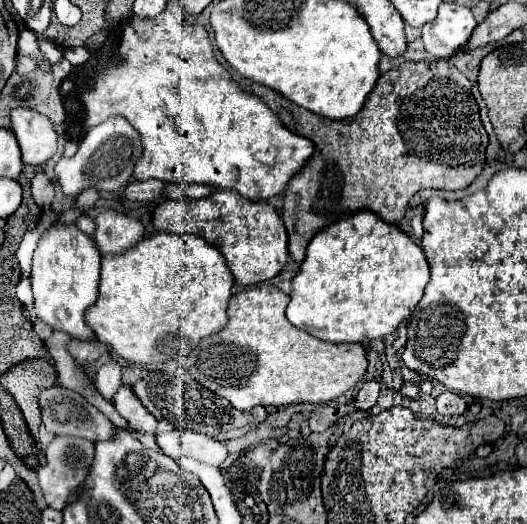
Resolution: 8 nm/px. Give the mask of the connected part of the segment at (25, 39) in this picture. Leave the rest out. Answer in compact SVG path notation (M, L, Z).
M22 29L18 35L18 53L28 55L28 57L36 57L40 61L40 69L50 69L50 63L40 55L40 51L36 47L36 37L28 29Z

